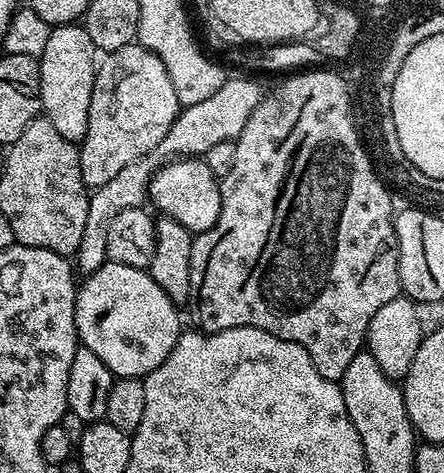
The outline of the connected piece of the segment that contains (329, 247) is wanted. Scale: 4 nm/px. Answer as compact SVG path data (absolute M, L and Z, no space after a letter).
M300 71L298 74L288 75L288 80L284 82L280 88L275 88L271 93L264 95L260 99L259 104L249 114L249 122L245 122L245 130L241 130L241 134L234 141L237 155L233 158L233 170L229 170L229 174L221 177L219 185L219 193L221 194L221 214L217 218L217 222L204 232L198 233L192 239L191 253L189 254L189 282L191 283L191 298L189 301L189 309L195 315L195 320L202 331L220 332L221 330L229 330L230 328L240 328L241 326L249 326L257 330L265 330L269 334L273 334L277 338L285 338L289 342L297 342L297 346L301 346L309 354L309 358L313 358L313 366L317 366L317 374L321 374L321 378L329 378L330 380L342 381L345 370L349 367L349 362L353 362L353 358L357 358L357 354L364 351L365 341L367 339L367 327L369 322L373 322L373 314L377 314L377 310L381 310L381 306L385 306L385 302L393 302L401 295L399 287L399 247L397 246L397 234L395 233L395 218L393 215L393 207L391 208L392 193L387 192L386 186L377 184L375 178L371 174L367 160L364 160L363 153L359 151L359 144L356 143L355 133L351 131L350 120L347 120L347 98L344 95L343 84L339 83L333 76L314 75L308 76L306 72Z

